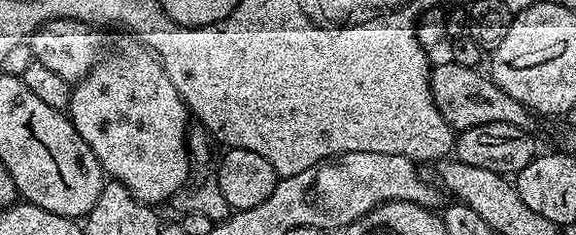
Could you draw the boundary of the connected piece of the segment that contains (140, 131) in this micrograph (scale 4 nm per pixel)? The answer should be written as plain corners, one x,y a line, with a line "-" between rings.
140,42
121,47
114,55
106,54
73,87
69,102
69,120
87,141
91,153
99,161
102,172
110,180
127,185
127,189
140,203
158,205
164,199
172,200
191,178
191,160
187,146
187,128
191,123
189,108
179,97
175,85
161,68
161,64

